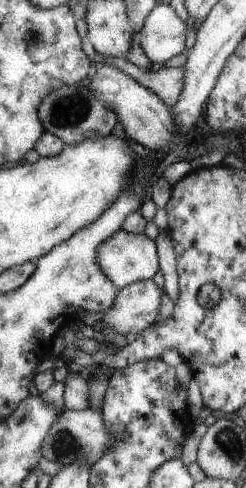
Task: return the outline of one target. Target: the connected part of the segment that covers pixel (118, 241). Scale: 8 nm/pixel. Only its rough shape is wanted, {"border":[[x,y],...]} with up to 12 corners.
{"border":[[115,232],[97,262],[117,288],[151,279],[156,242]]}

